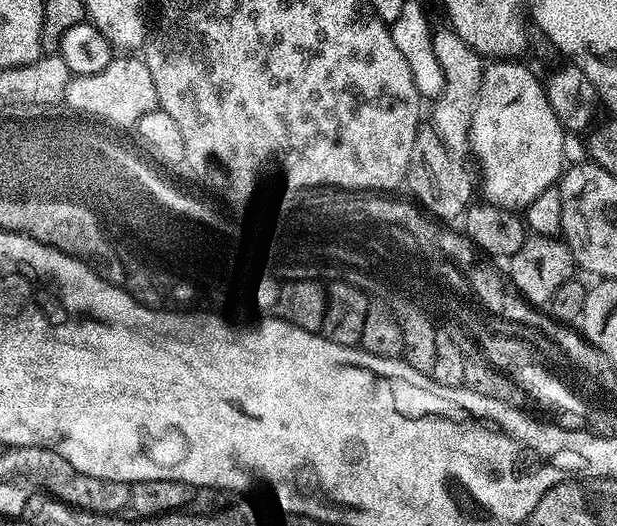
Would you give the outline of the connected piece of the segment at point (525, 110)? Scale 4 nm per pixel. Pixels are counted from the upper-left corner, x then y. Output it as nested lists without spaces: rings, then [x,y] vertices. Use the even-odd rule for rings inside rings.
[[[492,62],[482,74],[467,147],[480,159],[478,188],[494,207],[524,210],[565,171],[565,125],[551,109],[545,85],[522,62]]]

